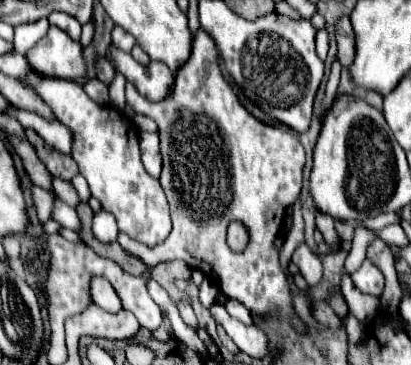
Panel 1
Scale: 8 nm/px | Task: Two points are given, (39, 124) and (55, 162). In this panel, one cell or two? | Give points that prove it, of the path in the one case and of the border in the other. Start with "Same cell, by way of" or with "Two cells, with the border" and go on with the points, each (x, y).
Two cells, with the border (25, 130), (32, 129), (55, 151), (62, 154), (70, 154)

